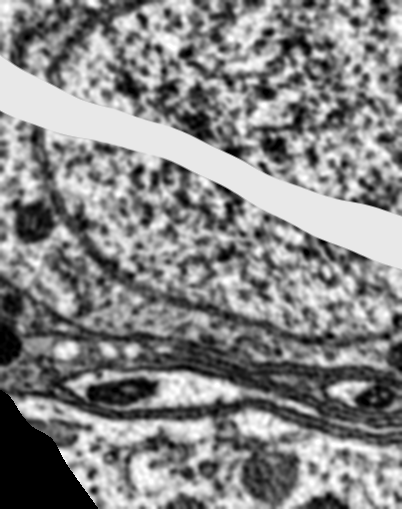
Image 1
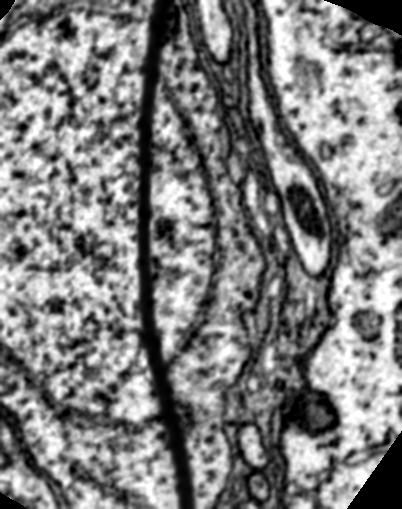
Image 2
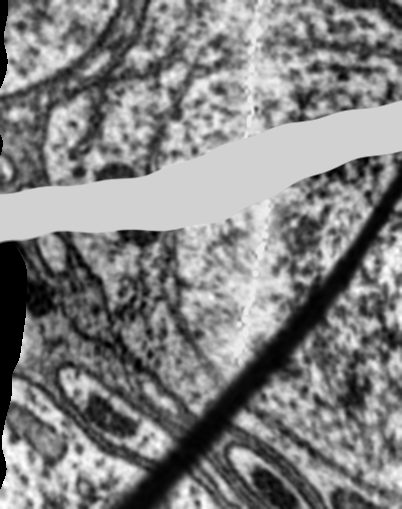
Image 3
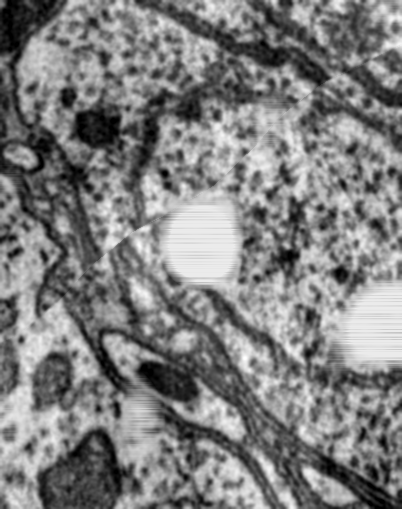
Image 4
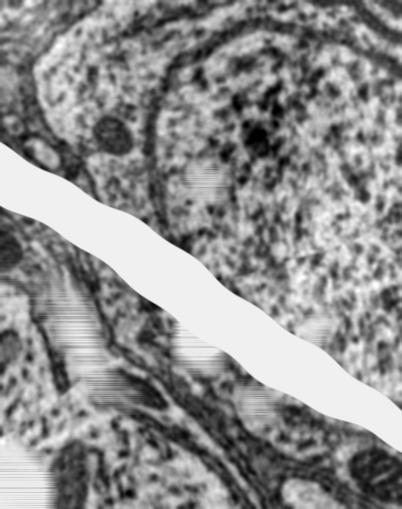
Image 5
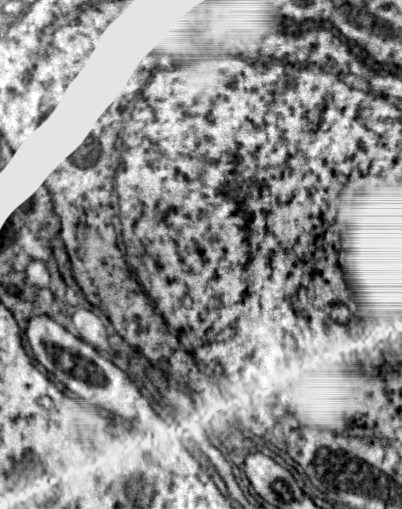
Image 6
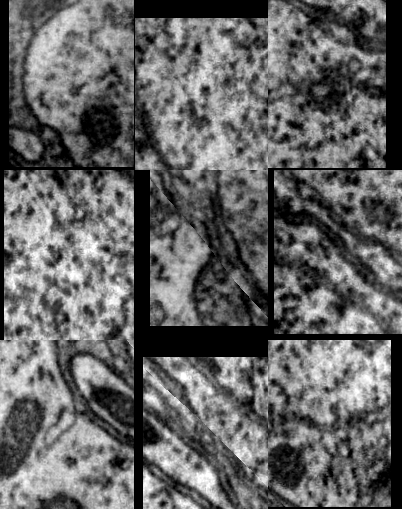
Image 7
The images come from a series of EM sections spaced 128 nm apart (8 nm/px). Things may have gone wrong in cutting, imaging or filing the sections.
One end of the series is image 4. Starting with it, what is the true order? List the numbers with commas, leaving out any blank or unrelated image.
4, 7, 2, 5, 6, 1, 3

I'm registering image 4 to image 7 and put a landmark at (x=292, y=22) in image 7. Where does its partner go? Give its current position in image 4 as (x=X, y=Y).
(x=162, y=22)

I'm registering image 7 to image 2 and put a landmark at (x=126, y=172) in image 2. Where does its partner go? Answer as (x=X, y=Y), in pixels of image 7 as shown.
(x=17, y=304)

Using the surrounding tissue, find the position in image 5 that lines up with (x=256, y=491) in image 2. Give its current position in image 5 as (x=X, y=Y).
(x=18, y=118)

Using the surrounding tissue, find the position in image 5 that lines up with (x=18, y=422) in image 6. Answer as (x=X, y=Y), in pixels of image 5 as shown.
(x=58, y=435)

